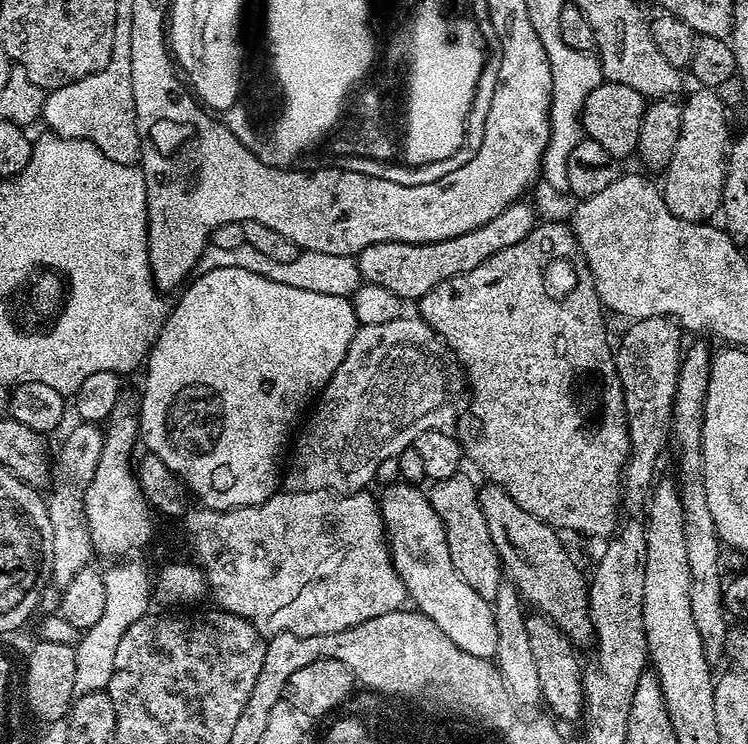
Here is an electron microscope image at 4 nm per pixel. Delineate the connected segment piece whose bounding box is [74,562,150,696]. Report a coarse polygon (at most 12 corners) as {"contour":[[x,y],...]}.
{"contour":[[140,564],[103,569],[106,610],[74,645],[76,696],[105,691],[122,634],[149,615]]}

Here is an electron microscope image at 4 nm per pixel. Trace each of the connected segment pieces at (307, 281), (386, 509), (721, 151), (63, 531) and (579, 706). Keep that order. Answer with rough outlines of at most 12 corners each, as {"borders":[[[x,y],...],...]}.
{"borders":[[[254,246],[207,247],[200,272],[234,266],[298,290],[352,297],[355,259],[301,250],[273,262]],[[417,485],[379,497],[408,600],[454,646],[492,660],[493,605],[450,562]],[[699,87],[662,194],[675,217],[713,219],[727,176],[727,105]],[[76,422],[54,464],[46,503],[51,583],[70,586],[93,563],[84,498],[103,445]],[[543,612],[526,615],[540,694],[557,721],[584,714],[577,649]]]}

